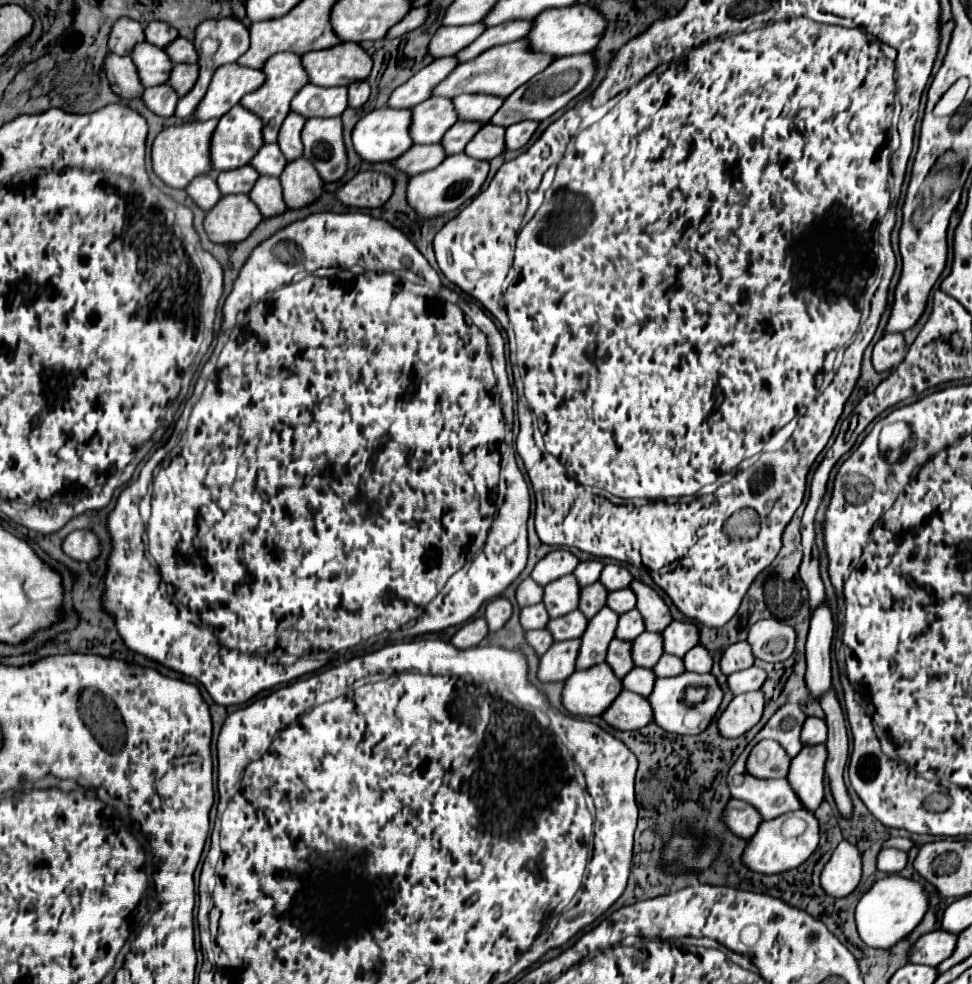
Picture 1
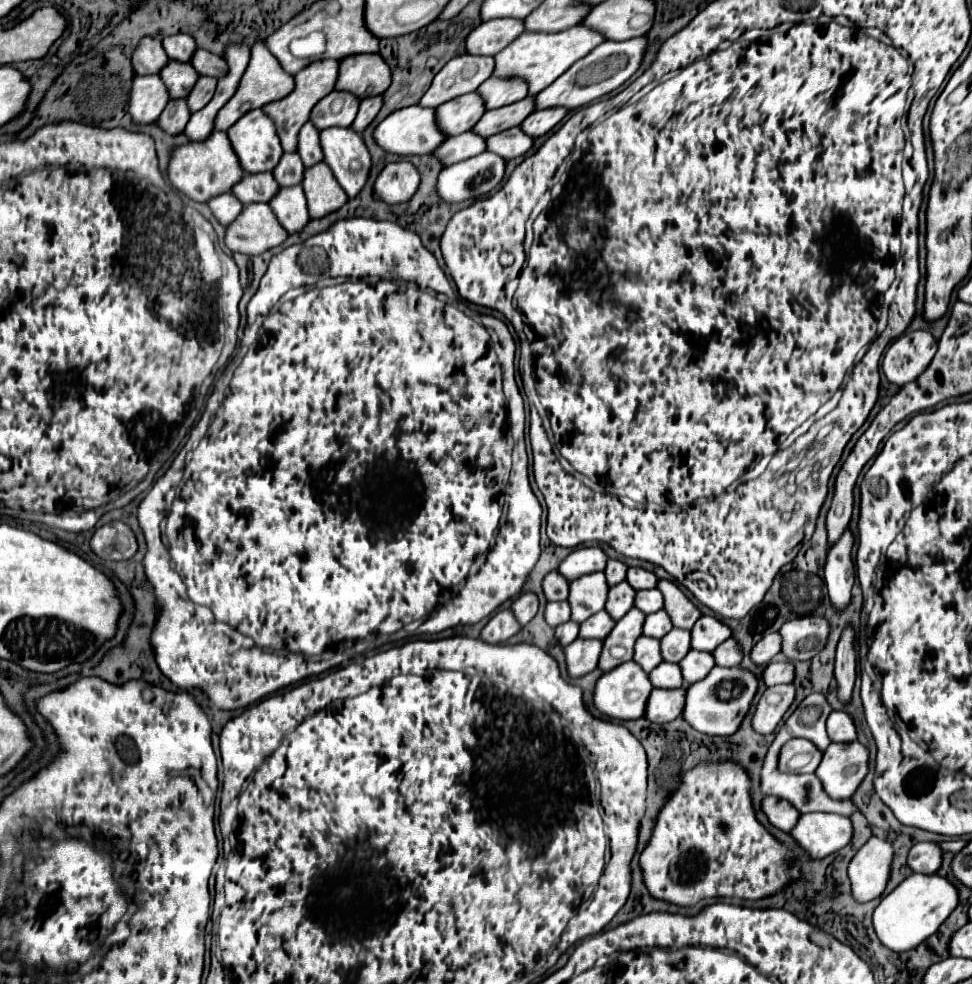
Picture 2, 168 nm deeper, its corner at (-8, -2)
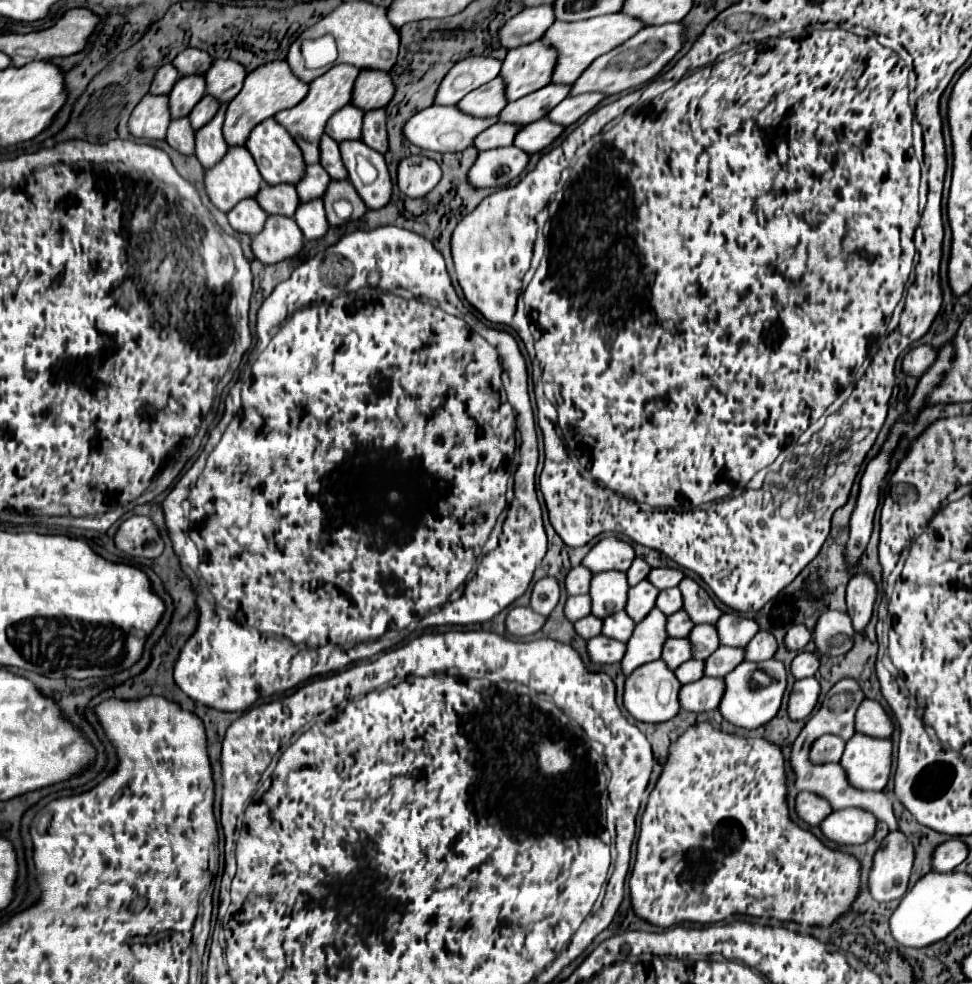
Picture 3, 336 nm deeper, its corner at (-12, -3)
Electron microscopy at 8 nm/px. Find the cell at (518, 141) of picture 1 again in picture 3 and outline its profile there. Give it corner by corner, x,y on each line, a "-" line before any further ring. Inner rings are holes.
604,94
568,96
568,98
564,98
558,106
554,106
546,118
552,120
552,122
556,122
556,124
560,124
560,126
570,126
570,124
574,124
580,116
588,114
594,106
598,106
602,98
604,98

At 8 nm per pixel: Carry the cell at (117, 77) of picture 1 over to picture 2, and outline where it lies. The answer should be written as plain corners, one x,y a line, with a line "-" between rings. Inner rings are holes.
136,75
130,93
130,117
136,125
156,123
170,95
158,75

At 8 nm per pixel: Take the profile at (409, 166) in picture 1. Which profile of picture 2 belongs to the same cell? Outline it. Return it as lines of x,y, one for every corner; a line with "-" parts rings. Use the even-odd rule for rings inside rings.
466,131
454,137
448,137
448,141
444,141
444,145
440,145
442,149
436,149
436,157
444,161
444,165
452,165
458,161
464,161
468,157
480,155
486,151
486,137
474,133
474,131

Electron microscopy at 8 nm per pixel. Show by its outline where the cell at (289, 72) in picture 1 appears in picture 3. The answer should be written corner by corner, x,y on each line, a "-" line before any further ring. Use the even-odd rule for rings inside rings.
334,64
328,72
324,72
322,76
318,76
316,80
310,82
310,90
300,104
296,104
294,108
288,108
288,110
280,110
280,114
274,116
276,122
280,126
284,126
288,130
288,134
296,140
296,144
302,150
302,156
304,156
306,164
316,164
318,162
318,154
320,154
318,152
318,142
320,142
320,136
324,134
324,126
336,110
340,110
342,106
346,106
350,102
352,86
354,86
354,80
356,80
358,72
360,70
356,66

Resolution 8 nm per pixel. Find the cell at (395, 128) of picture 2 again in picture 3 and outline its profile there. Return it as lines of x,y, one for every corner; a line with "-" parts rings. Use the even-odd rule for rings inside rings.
430,106
420,110
418,114
414,114
404,126
402,126
402,134
408,142
412,142
414,146
422,148
422,150
432,150
432,152
460,152
466,150
474,136
480,134
480,130
486,130
488,126
496,124
498,118
472,118
464,112
460,112
456,106

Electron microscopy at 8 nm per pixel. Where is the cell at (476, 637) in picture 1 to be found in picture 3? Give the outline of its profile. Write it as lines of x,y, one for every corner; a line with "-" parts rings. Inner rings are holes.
526,606
526,608
512,608
504,624
506,624
506,632
512,636
530,636
542,628
544,620
546,620
544,616
532,612

